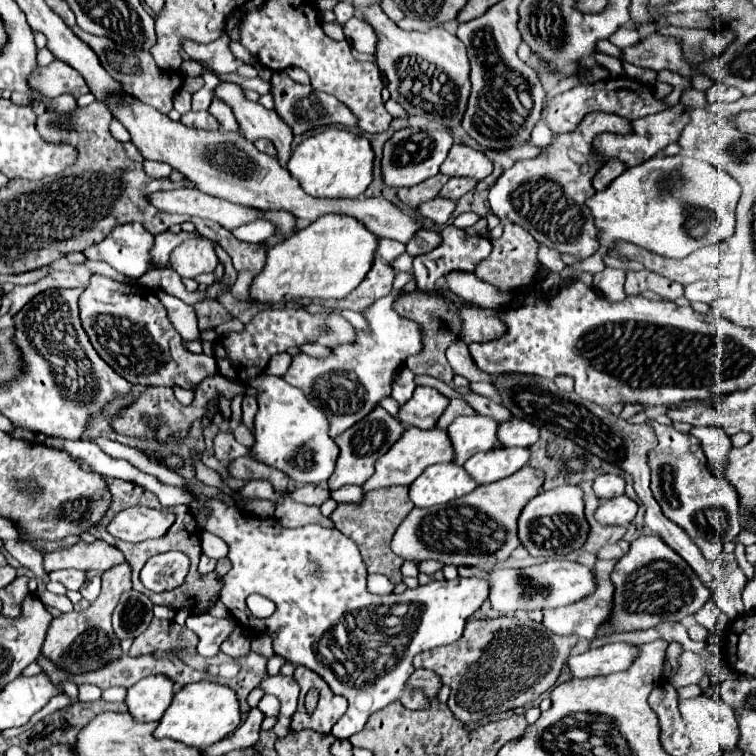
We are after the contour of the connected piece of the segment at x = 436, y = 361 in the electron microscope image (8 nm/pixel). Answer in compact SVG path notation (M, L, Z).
M416 289L412 293L400 293L398 295L398 299L394 303L396 313L402 315L402 317L418 321L426 329L426 349L424 349L424 353L418 355L418 357L408 357L408 369L414 375L430 375L430 377L436 377L436 379L440 379L448 385L452 383L454 371L450 369L450 363L446 359L446 349L450 347L450 343L460 339L462 319L460 319L458 309L462 309L462 307L472 307L472 305L470 303L460 305L460 303L454 303L454 301L448 301L446 297L436 297L436 293L420 293L420 289Z

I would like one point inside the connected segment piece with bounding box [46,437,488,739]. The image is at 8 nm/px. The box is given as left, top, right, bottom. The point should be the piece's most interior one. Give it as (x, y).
(362, 644)

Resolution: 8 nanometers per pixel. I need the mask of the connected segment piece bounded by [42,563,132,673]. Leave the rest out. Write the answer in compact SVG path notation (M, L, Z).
M126 563L116 565L116 567L108 569L106 573L102 573L102 591L100 591L98 599L92 603L92 609L88 609L84 613L68 613L68 615L54 619L48 629L46 641L42 645L42 655L46 655L60 667L74 671L74 673L92 671L92 669L104 667L106 663L110 663L114 659L120 659L122 649L120 649L118 637L112 631L110 619L112 619L112 611L114 611L120 595L130 589L132 589L130 567Z

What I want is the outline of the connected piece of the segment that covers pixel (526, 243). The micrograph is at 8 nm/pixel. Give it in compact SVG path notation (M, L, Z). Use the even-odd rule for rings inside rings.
M504 223L502 237L492 241L492 253L484 261L480 261L480 265L474 269L474 275L478 279L498 287L502 293L530 287L532 279L538 279L538 275L540 275L538 273L538 259L534 257L534 237L518 225Z

